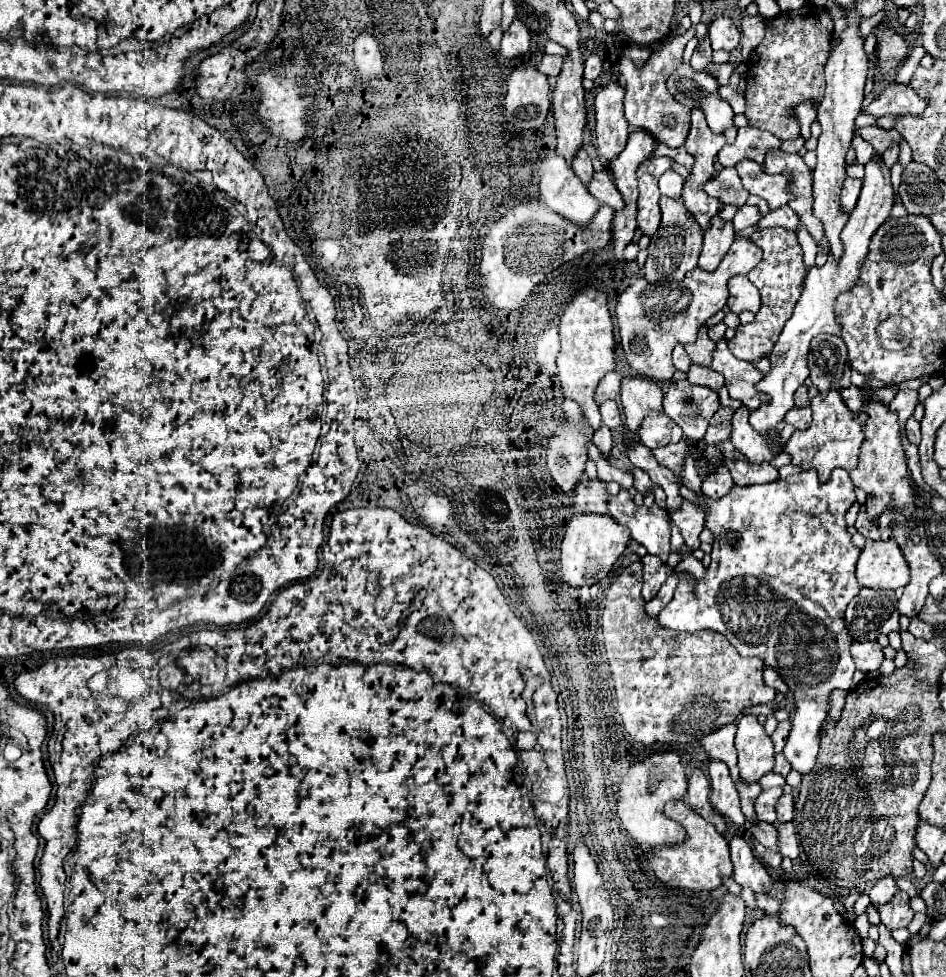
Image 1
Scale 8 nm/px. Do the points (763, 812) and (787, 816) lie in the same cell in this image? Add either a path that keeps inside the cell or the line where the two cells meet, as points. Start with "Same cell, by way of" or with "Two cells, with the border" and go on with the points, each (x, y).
Two cells, with the border (776, 819), (775, 804), (778, 802), (778, 799), (784, 794)

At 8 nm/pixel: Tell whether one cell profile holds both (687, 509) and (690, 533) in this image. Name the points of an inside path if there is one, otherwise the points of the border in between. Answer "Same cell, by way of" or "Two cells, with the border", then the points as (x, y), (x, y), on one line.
Same cell, by way of (691, 522)

